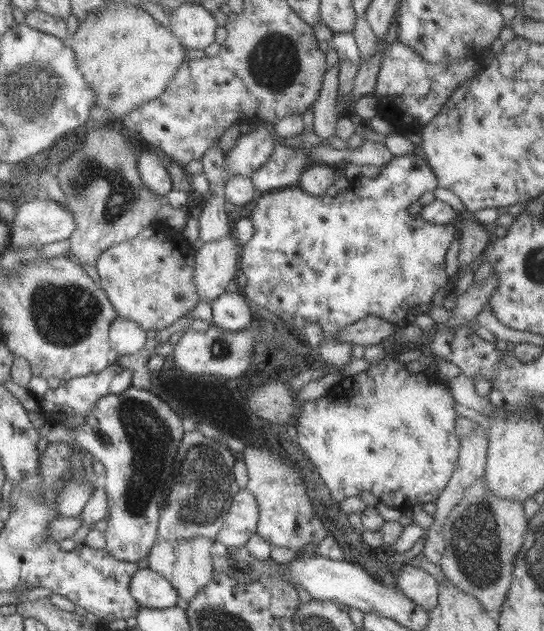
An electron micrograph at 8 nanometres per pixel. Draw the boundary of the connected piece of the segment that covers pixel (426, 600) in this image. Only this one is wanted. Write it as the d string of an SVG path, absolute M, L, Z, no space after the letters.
M407 564L399 572L397 585L407 597L428 612L437 607L440 585L437 579L423 568Z

